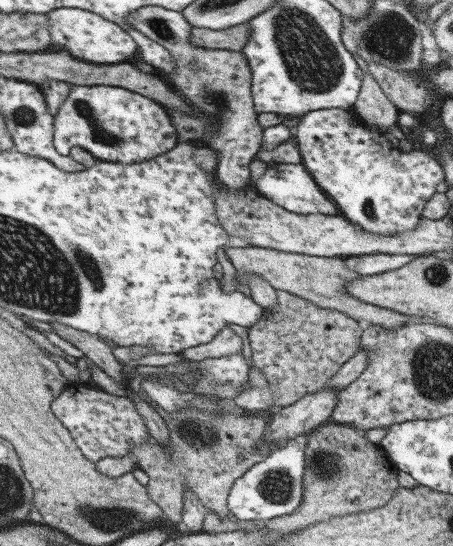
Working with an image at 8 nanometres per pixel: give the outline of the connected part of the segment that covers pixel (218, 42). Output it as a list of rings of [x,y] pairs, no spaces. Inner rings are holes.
[[[240,23],[236,27],[228,29],[204,29],[204,27],[192,27],[192,45],[210,47],[210,49],[228,49],[228,51],[242,51],[248,43],[248,37],[252,35],[252,27],[248,23]]]

